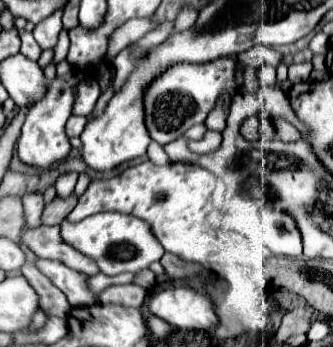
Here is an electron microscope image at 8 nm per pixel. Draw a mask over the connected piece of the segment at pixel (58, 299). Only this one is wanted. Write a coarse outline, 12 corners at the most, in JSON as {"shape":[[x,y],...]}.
{"shape":[[28,247],[30,259],[22,275],[34,287],[40,307],[48,315],[68,315],[66,295],[54,287],[32,263],[38,259]]}

